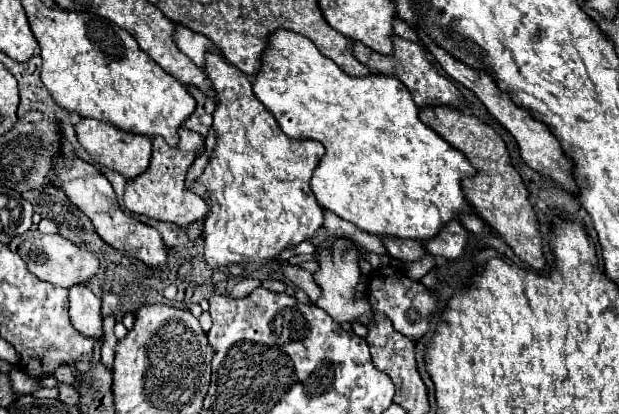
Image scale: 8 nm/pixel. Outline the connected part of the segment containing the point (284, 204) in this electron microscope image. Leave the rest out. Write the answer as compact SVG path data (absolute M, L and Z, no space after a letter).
M207 56L207 76L217 90L219 104L213 114L213 128L217 130L217 146L209 164L197 178L209 194L209 216L205 218L205 262L211 270L229 264L273 264L279 262L279 254L287 248L311 238L323 226L323 208L317 204L309 180L313 170L325 156L325 148L315 140L291 140L287 138L273 114L255 98L251 80L221 56Z

